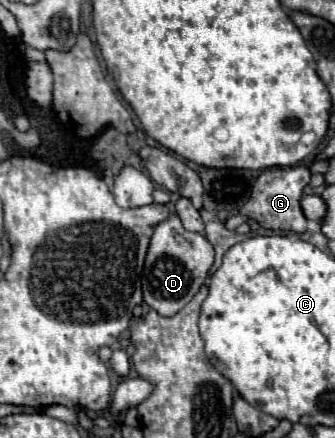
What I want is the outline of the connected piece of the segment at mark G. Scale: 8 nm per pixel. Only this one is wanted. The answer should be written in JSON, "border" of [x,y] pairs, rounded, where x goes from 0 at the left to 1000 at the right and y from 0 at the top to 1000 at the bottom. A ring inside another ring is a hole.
{"border":[[[869,379],[869,384],[779,393],[755,420],[749,452],[719,470],[713,489],[773,507],[773,516],[797,525],[875,525],[893,534],[910,530],[916,498],[899,479],[899,443],[904,443],[904,429],[922,420],[922,406],[928,406],[928,393],[916,379]]]}

